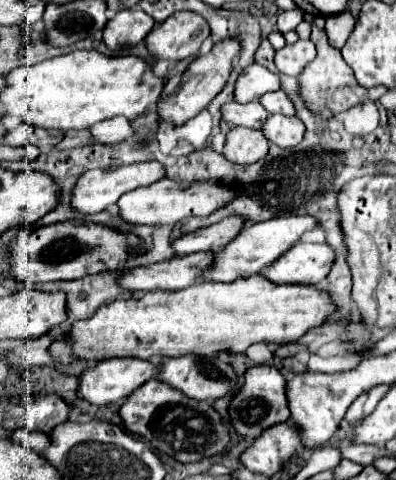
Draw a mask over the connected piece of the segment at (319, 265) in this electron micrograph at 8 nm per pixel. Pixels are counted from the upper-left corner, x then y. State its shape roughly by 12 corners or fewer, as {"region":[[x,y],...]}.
{"region":[[297,244],[265,276],[321,284],[335,264],[327,244]]}

